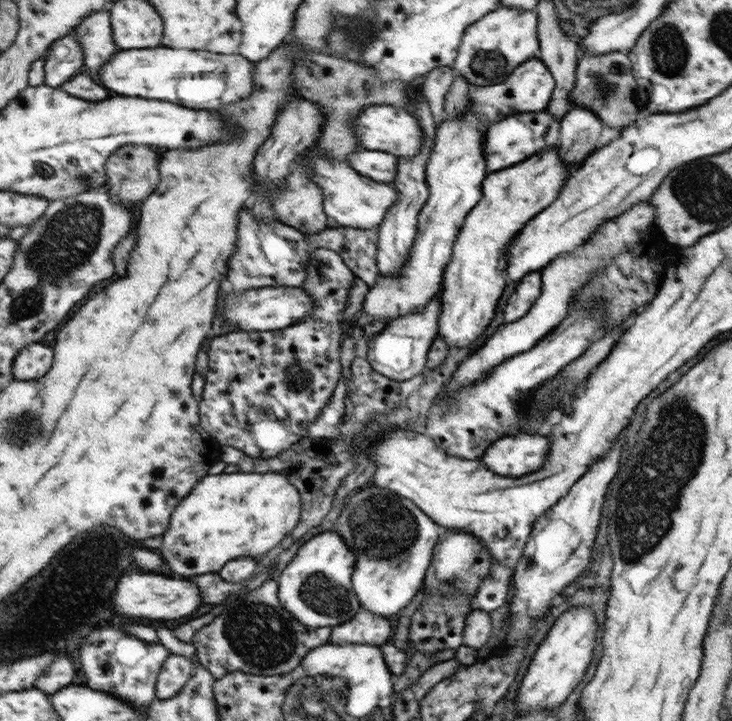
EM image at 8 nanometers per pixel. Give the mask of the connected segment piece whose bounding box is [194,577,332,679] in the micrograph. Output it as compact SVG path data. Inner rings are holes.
M264 577L262 585L254 590L249 590L246 596L242 596L240 600L232 602L226 612L198 632L194 644L198 648L199 659L201 663L214 673L217 679L224 678L230 673L244 671L250 674L262 676L278 676L300 666L300 660L316 646L326 644L332 634L332 627L316 628L312 630L309 626L298 622L291 614L282 606L280 600L280 586L274 579Z

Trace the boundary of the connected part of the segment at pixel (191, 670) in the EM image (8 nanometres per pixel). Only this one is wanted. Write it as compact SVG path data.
M172 655L161 672L157 684L158 698L168 700L181 694L190 680L197 674L197 664L193 658Z

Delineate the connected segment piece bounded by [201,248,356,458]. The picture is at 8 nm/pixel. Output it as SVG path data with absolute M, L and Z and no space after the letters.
M326 248L313 249L309 255L308 274L302 288L313 298L313 310L300 323L282 331L235 331L216 337L211 343L211 371L201 403L203 427L224 446L243 449L249 456L268 458L282 450L288 450L300 438L306 436L308 427L334 394L340 378L340 336L342 316L346 317L349 292L352 291L355 274L344 264L341 256Z

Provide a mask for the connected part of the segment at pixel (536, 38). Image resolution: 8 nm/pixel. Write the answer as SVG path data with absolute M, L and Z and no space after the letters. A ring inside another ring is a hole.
M500 6L468 28L452 68L480 87L500 84L522 63L541 56L540 21L532 12Z

